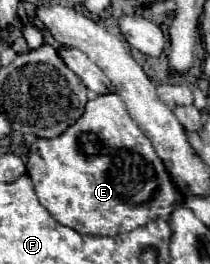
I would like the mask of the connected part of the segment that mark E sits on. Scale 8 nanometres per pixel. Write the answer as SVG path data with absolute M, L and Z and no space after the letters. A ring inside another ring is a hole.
M116 92L98 94L94 100L88 100L82 118L64 134L50 140L38 138L28 152L26 174L34 180L38 198L44 202L44 208L56 222L90 236L116 236L120 232L130 232L138 226L144 226L156 218L170 218L170 212L176 202L176 186L172 184L170 172L156 156L152 142L128 116L124 102ZM82 132L96 132L98 150L96 154L92 154L92 158L80 150L78 134Z

